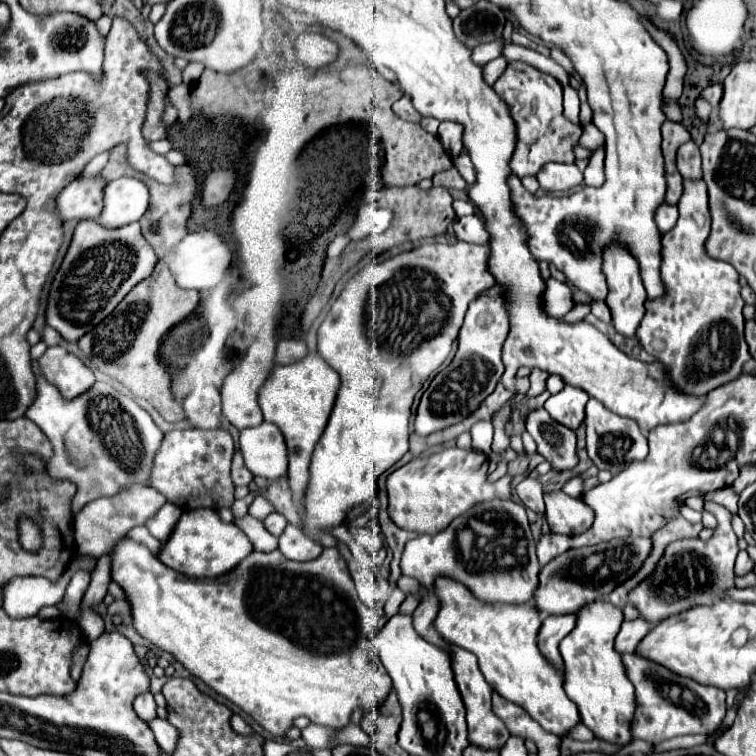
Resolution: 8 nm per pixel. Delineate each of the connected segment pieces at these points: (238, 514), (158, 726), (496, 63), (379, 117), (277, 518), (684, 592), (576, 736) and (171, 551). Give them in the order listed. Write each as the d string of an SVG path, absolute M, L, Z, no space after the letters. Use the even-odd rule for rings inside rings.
M255 490L255 492L249 492L245 498L241 498L241 500L235 500L233 502L233 506L231 506L231 512L233 512L233 516L235 516L235 520L239 520L239 518L243 518L247 514L247 508L249 508L249 504L253 502L253 498L259 494L259 490Z
M155 718L149 722L149 728L153 730L153 734L155 734L155 738L157 738L157 742L165 754L175 752L175 742L179 740L179 730L175 726L167 724L167 720Z
M495 58L487 64L483 64L483 80L487 80L487 84L495 84L499 76L505 71L505 66L507 66L507 60L505 58Z
M377 74L375 76L375 88L371 88L371 92L379 100L375 100L375 104L371 104L371 108L367 108L365 120L371 122L375 134L381 138L381 146L385 152L385 164L381 168L381 178L383 178L385 186L413 186L419 180L433 178L437 172L443 172L443 170L453 166L451 158L443 150L437 136L431 136L419 124L405 122L393 114L391 104L401 98L401 92L397 86L389 84L387 80L383 80Z
M273 512L273 514L269 514L269 516L263 520L263 524L265 524L265 528L267 528L273 536L281 536L283 530L285 530L285 526L287 526L287 520L285 520L281 514Z
M709 502L709 512L717 518L717 530L715 534L703 542L699 538L683 538L675 540L665 548L665 554L657 562L655 570L641 580L631 592L629 602L639 610L639 614L649 622L657 624L667 616L679 614L693 606L703 604L715 604L719 600L727 598L727 590L735 586L735 558L739 554L737 536L731 528L731 512L727 512L723 506Z
M579 722L575 728L571 728L571 732L567 732L567 738L571 738L571 740L583 740L583 742L593 740L591 732L587 732L587 728L585 728L583 722Z
M185 510L175 526L175 532L167 540L163 554L159 554L159 560L165 566L169 566L189 578L205 578L205 576L215 578L215 576L229 572L231 568L235 568L251 550L253 550L253 546L251 546L247 534L243 530L239 530L235 524L221 522L217 512Z

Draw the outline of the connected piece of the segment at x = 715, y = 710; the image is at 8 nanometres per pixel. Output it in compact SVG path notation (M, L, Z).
M625 654L623 666L635 686L635 720L631 722L633 738L657 744L681 734L711 734L725 718L725 692L715 686L703 686L691 678L681 678L667 668L643 660L637 654Z

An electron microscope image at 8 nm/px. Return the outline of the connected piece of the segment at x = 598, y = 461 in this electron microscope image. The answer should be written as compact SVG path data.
M591 398L585 408L585 426L587 426L587 454L599 470L609 470L611 474L621 472L631 460L641 460L647 456L647 436L631 418L617 416L609 412L599 400Z

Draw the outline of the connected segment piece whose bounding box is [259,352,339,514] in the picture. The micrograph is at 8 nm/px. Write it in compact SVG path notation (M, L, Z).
M309 352L305 360L299 360L295 364L275 366L259 390L259 406L263 410L265 420L277 424L287 442L287 450L289 450L287 478L291 480L291 492L293 492L295 506L299 508L299 514L303 514L301 510L303 510L305 490L309 484L311 454L317 440L323 434L337 390L339 390L339 374L331 366L327 366L317 352Z

